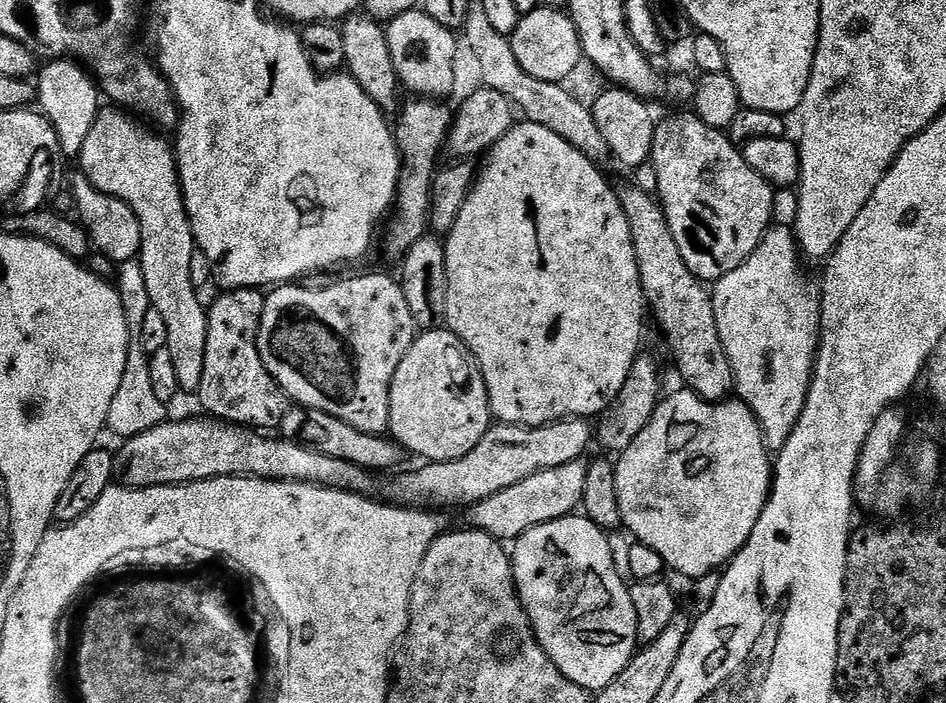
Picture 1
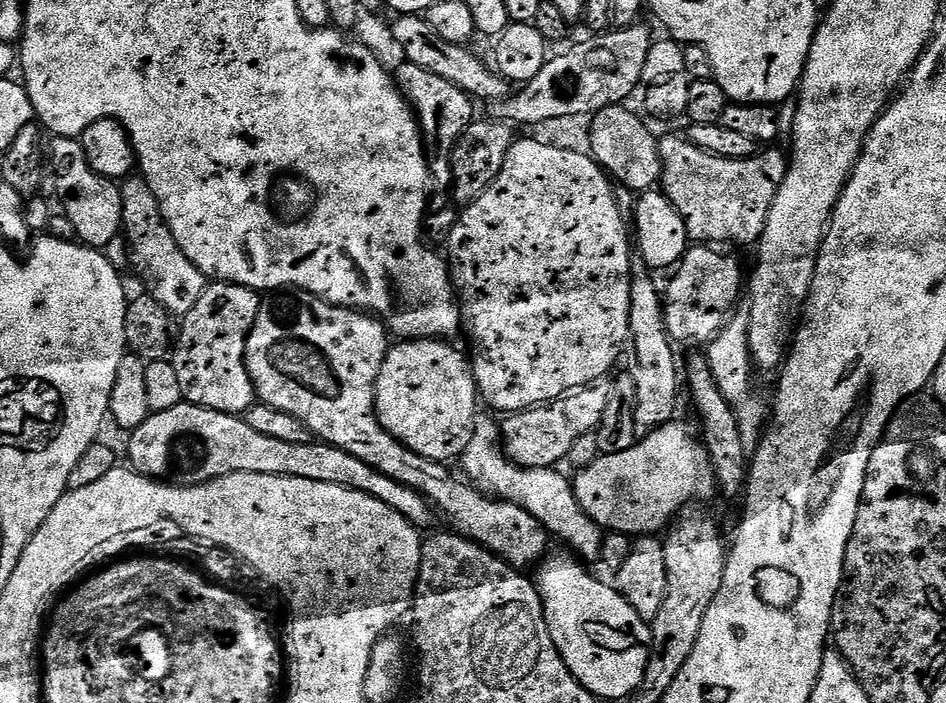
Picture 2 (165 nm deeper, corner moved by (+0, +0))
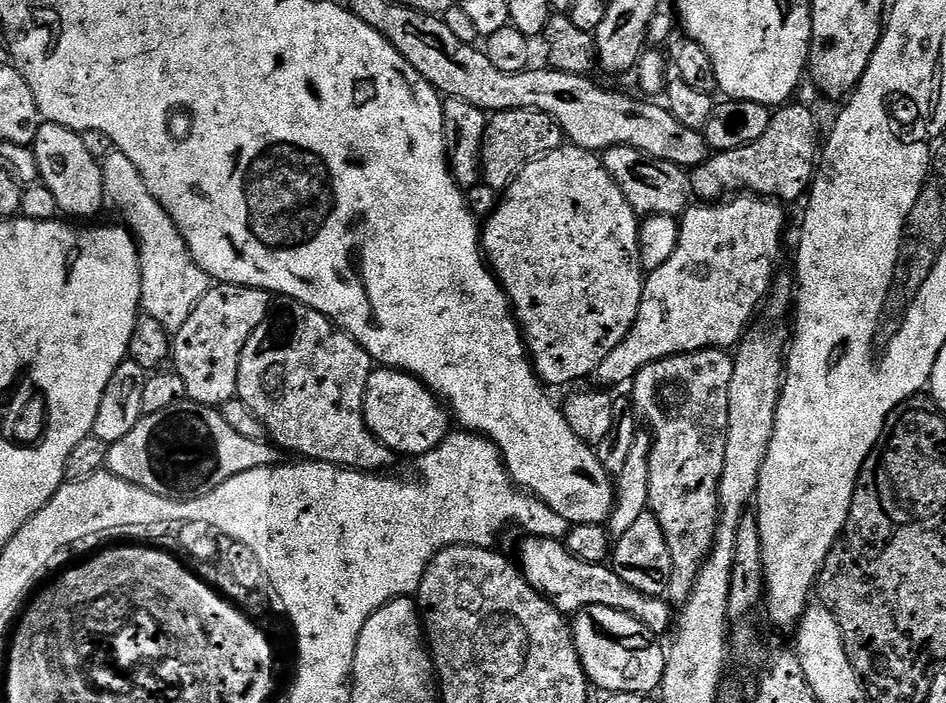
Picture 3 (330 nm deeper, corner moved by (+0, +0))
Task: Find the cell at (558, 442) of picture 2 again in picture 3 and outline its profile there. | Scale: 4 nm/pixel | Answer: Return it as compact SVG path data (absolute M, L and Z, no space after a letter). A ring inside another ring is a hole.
M745 192L743 194L732 194L727 198L721 199L719 202L704 202L699 205L701 208L695 208L695 206L689 207L687 211L683 213L682 219L679 221L680 225L680 245L676 247L674 250L674 254L670 254L670 258L666 258L666 262L662 262L662 266L658 266L657 268L651 269L647 273L645 282L644 282L644 293L642 294L642 302L640 303L640 312L636 316L636 320L632 323L632 329L628 331L628 336L623 340L618 347L613 350L610 354L606 354L606 358L603 362L598 365L596 371L594 373L595 379L600 379L604 384L624 384L627 382L635 381L636 375L639 374L647 364L653 364L654 362L658 362L659 360L666 359L667 356L676 356L680 352L697 352L698 350L702 350L703 348L723 348L729 349L730 344L735 345L737 341L741 339L749 331L750 325L753 323L752 315L756 312L756 307L763 305L765 303L766 297L769 295L770 289L774 283L774 277L777 275L778 269L776 269L776 263L780 260L780 247L784 244L784 208L785 205L781 203L779 199L769 198L763 194L757 194L755 192Z

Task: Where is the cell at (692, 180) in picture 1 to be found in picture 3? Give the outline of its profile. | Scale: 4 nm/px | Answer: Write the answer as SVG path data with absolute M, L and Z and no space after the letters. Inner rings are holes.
M785 103L773 111L770 126L766 134L758 138L758 142L750 142L741 148L731 148L729 152L709 155L704 163L691 173L691 191L695 195L697 192L701 196L699 199L704 202L716 202L729 194L743 194L747 191L763 194L769 198L783 198L785 201L796 200L800 195L801 199L811 189L818 172L818 157L822 152L822 132L820 136L820 124L816 121L815 114L806 105L796 103Z

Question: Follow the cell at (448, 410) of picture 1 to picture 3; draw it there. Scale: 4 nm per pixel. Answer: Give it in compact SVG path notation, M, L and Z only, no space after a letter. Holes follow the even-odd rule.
M380 366L373 371L368 383L368 393L364 399L364 419L368 421L372 433L386 447L397 453L409 452L412 456L423 457L429 452L437 451L450 432L449 413L446 408L444 413L443 406L436 399L437 393L412 373Z

